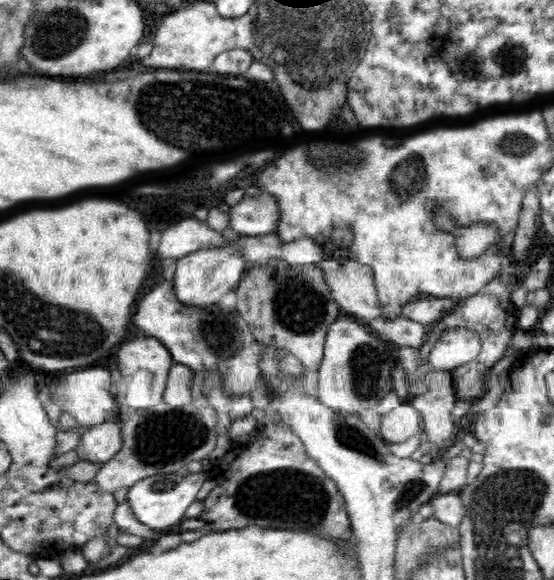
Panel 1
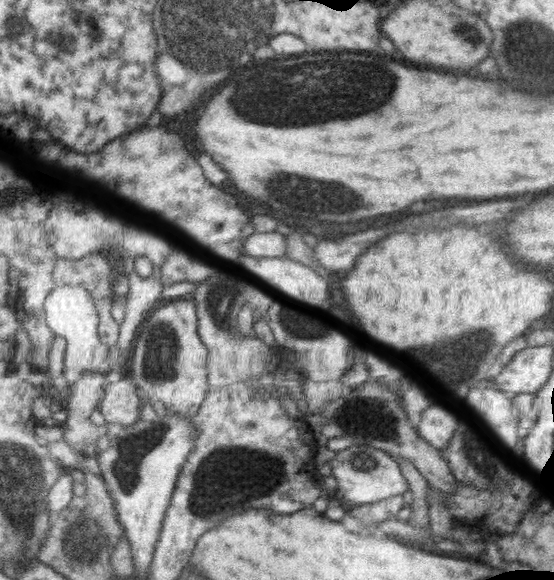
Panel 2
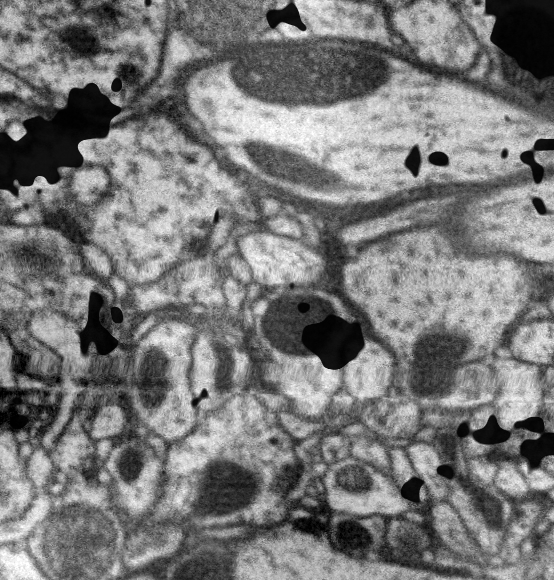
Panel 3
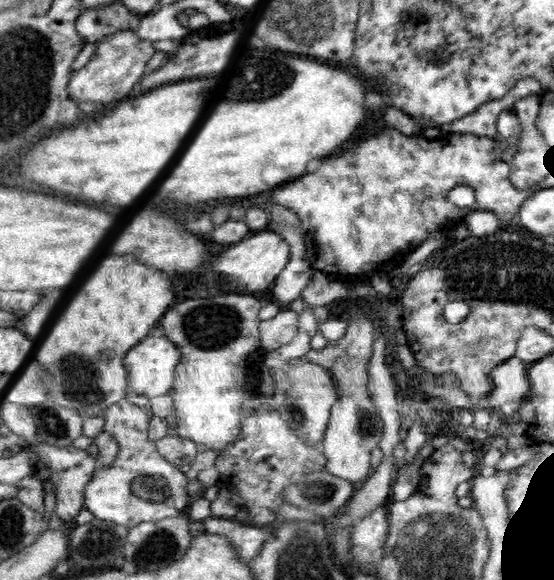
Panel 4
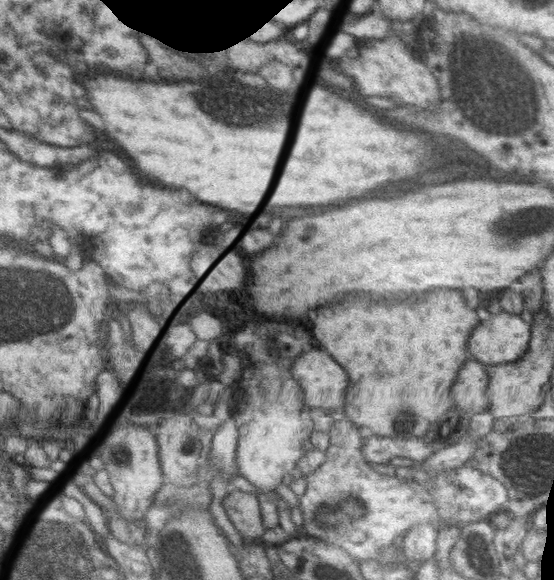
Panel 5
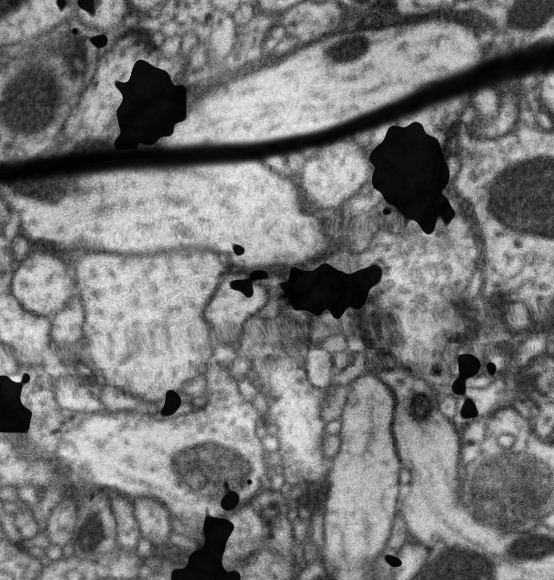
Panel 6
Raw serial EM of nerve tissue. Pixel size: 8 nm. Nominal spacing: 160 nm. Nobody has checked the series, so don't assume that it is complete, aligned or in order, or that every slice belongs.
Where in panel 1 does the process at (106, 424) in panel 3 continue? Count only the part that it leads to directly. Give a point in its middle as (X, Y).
(400, 425)

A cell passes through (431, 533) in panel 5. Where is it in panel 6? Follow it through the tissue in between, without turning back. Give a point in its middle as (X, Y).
(153, 523)

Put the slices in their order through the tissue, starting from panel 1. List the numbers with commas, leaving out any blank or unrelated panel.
1, 2, 3, 4, 5, 6

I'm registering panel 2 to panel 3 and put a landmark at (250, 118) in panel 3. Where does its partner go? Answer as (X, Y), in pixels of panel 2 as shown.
(238, 136)

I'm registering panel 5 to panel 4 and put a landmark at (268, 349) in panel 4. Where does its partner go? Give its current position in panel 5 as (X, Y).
(221, 368)

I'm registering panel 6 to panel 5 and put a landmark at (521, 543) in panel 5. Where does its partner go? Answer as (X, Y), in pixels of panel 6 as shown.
(42, 506)

